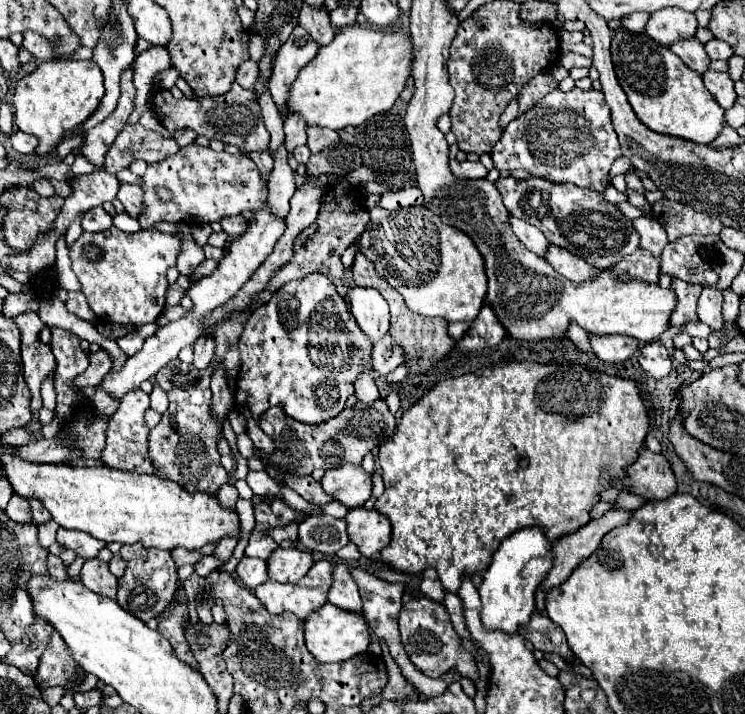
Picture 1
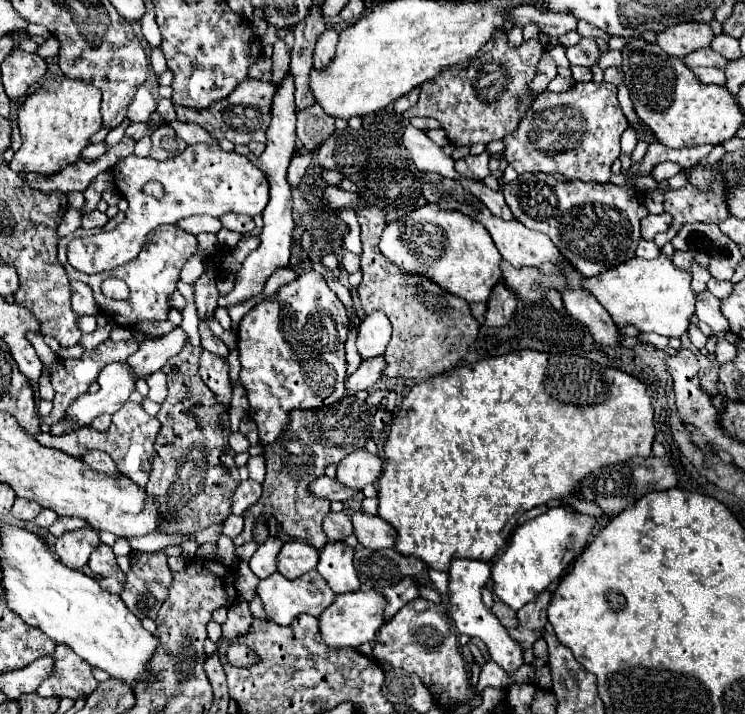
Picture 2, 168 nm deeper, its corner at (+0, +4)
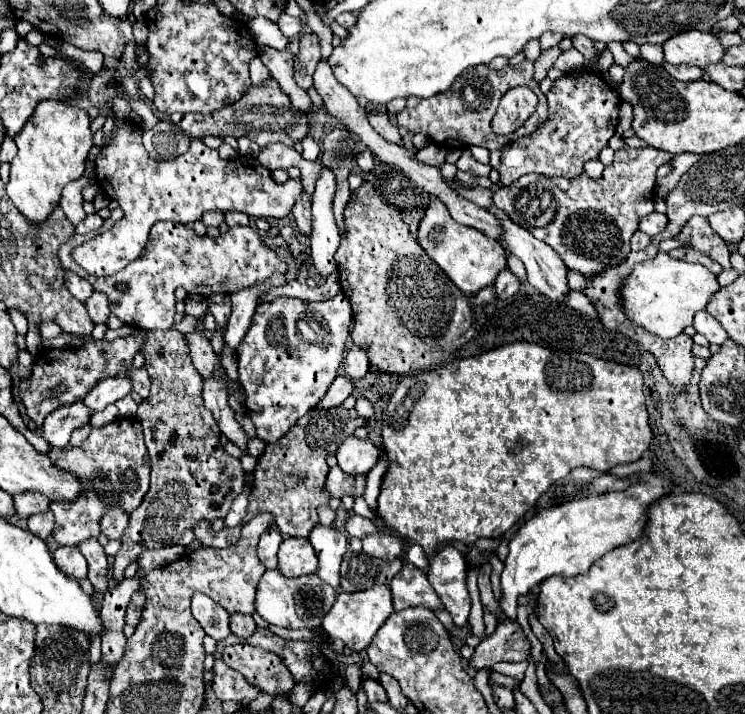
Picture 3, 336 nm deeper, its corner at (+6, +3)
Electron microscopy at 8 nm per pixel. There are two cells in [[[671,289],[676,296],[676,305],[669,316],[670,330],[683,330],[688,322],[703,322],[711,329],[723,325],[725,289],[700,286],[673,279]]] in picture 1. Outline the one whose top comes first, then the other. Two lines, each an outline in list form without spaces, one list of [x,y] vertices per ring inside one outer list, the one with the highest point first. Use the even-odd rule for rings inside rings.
[[[673,279],[671,289],[676,296],[676,305],[669,316],[670,330],[683,330],[688,322],[698,322],[698,300],[703,286]]]
[[[711,286],[703,287],[698,300],[698,318],[700,322],[708,325],[711,329],[720,329],[723,325],[723,304],[725,289]]]

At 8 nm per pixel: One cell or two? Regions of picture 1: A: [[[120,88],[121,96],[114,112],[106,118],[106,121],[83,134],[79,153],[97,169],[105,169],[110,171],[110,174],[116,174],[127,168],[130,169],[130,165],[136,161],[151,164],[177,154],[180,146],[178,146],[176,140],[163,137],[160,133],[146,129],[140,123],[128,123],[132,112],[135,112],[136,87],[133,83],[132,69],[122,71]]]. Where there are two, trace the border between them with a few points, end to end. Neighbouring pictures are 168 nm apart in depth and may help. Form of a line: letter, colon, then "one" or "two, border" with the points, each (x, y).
A: two, border (127, 122), (105, 151), (105, 168)

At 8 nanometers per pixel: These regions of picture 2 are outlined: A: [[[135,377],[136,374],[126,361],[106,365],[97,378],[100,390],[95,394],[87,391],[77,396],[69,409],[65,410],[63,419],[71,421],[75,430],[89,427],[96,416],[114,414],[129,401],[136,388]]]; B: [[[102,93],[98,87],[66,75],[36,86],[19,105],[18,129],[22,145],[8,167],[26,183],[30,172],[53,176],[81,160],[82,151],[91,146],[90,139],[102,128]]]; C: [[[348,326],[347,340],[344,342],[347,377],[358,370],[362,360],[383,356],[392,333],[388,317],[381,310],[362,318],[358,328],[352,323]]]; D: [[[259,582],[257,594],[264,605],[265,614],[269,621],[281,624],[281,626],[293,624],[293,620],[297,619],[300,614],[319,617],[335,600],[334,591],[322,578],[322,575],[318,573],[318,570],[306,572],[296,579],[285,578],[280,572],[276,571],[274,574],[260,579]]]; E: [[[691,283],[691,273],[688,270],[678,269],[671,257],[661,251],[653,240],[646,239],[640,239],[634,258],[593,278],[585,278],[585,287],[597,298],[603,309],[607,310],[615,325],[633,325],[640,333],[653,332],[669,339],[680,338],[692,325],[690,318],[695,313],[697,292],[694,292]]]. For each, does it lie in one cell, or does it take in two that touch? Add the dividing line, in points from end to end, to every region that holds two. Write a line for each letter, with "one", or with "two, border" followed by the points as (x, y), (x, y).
A: one
B: one
C: two, border (358, 328), (355, 346), (363, 359)
D: one
E: two, border (660, 250), (653, 258), (635, 257)

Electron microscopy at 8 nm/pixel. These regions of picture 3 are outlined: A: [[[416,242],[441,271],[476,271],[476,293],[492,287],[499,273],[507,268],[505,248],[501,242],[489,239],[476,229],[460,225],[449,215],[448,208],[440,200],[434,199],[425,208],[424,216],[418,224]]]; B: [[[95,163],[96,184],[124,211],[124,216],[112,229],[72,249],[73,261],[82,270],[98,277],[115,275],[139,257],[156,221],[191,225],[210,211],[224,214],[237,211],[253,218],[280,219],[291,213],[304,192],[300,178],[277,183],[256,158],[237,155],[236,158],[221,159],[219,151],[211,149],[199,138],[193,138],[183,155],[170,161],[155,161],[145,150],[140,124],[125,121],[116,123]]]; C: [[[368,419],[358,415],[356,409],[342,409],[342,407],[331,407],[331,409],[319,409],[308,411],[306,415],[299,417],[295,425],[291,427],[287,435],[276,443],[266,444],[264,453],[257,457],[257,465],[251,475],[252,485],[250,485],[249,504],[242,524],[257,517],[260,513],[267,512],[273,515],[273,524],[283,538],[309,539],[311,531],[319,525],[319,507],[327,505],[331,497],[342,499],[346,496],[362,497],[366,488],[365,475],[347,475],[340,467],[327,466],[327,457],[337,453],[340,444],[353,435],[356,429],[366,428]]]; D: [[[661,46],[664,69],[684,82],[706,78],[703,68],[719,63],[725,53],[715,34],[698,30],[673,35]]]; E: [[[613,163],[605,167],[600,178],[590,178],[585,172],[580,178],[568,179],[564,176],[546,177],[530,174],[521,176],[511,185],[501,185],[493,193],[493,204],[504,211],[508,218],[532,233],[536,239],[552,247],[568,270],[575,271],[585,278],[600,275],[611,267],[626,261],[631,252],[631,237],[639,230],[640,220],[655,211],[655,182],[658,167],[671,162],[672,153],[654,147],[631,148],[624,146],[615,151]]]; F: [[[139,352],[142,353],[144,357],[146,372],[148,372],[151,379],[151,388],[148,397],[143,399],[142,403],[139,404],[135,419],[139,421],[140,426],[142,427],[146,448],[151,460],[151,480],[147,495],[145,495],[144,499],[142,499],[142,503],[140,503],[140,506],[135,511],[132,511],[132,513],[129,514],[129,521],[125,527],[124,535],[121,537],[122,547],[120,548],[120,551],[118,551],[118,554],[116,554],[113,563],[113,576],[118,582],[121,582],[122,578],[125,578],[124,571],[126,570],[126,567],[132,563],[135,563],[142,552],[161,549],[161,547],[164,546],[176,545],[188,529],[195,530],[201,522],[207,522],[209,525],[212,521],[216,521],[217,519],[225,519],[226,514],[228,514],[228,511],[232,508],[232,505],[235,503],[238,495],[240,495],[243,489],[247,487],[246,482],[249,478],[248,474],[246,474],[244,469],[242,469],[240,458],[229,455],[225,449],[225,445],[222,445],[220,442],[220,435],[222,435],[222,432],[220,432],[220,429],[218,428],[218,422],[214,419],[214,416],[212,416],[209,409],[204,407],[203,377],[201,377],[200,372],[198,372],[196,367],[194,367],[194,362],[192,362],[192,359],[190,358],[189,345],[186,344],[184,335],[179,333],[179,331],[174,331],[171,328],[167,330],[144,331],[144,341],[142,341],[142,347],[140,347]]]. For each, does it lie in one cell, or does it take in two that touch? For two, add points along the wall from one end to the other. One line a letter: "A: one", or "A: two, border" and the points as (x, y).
A: one
B: one
C: two, border (331, 468), (324, 480), (324, 489), (331, 496)
D: two, border (664, 62), (695, 64), (702, 68)
E: one
F: one

